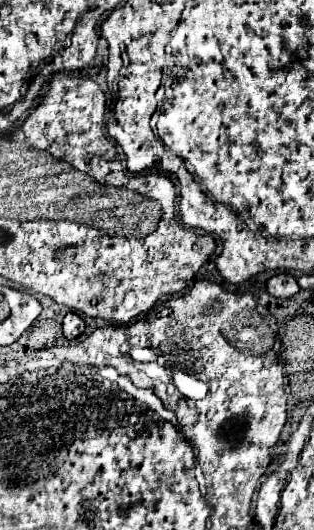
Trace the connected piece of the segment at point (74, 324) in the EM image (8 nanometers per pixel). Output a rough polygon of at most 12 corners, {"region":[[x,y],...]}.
{"region":[[69,312],[63,320],[63,334],[75,340],[85,324],[79,314]]}

